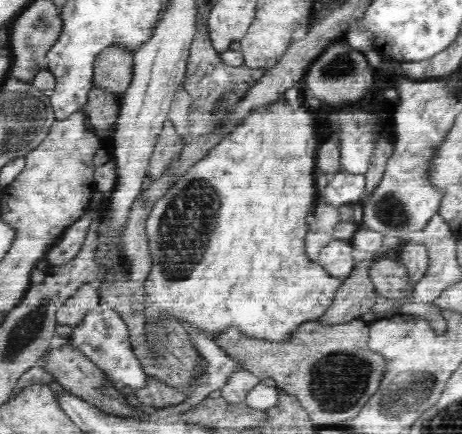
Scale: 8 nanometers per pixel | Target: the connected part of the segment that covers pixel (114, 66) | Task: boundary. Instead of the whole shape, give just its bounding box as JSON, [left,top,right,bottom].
[93,44,133,96]

